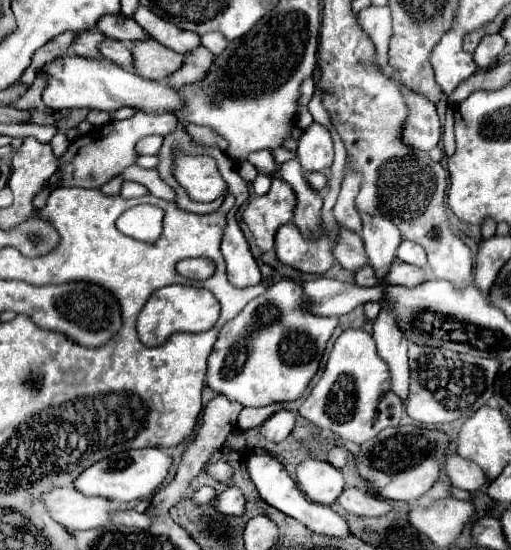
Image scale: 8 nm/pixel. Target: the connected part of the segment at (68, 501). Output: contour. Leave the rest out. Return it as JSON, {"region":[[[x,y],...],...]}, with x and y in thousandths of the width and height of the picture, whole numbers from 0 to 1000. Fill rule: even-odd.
{"region":[[[117,885],[102,889],[98,896],[82,900],[98,936],[133,958],[137,965],[149,962],[192,962],[215,951],[219,933],[231,918],[207,904],[168,904],[145,885]]]}

